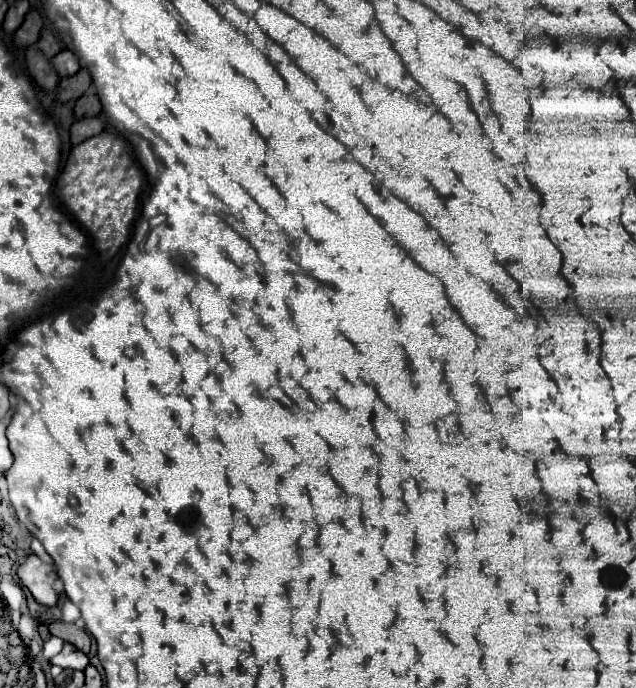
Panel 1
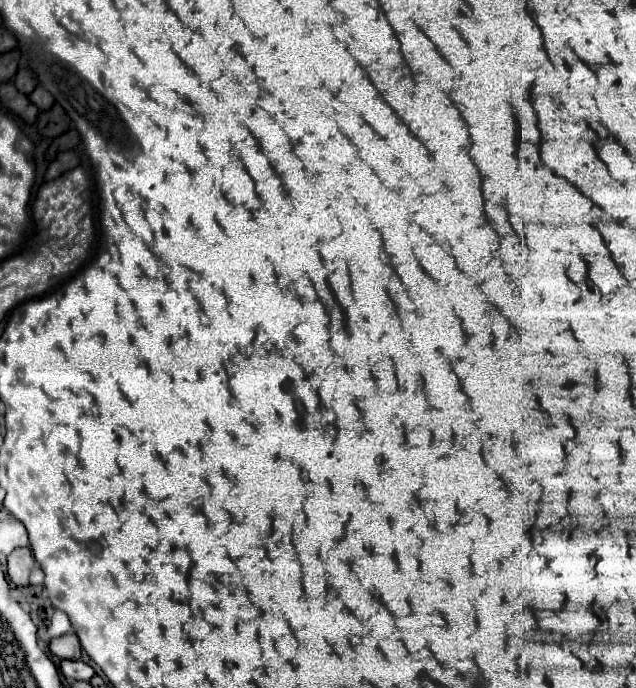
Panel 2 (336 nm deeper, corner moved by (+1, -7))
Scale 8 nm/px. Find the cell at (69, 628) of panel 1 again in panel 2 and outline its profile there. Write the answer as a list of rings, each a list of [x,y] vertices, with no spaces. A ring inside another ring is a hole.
[[[63,634],[53,638],[49,644],[49,650],[57,658],[69,658],[69,660],[81,658],[81,644],[75,634]]]

